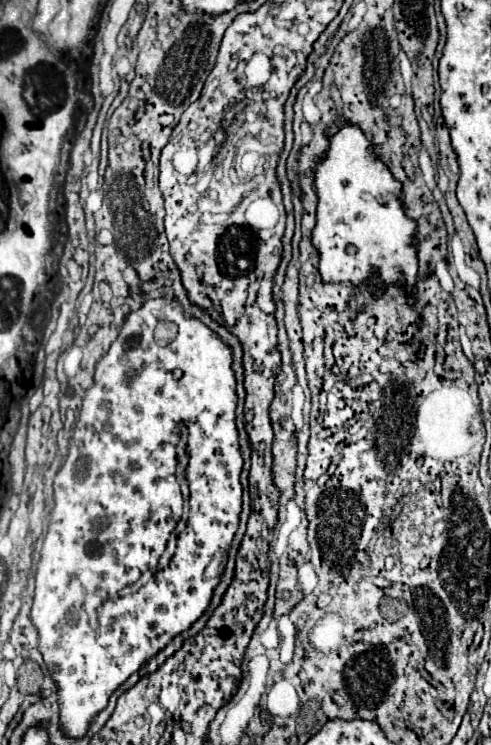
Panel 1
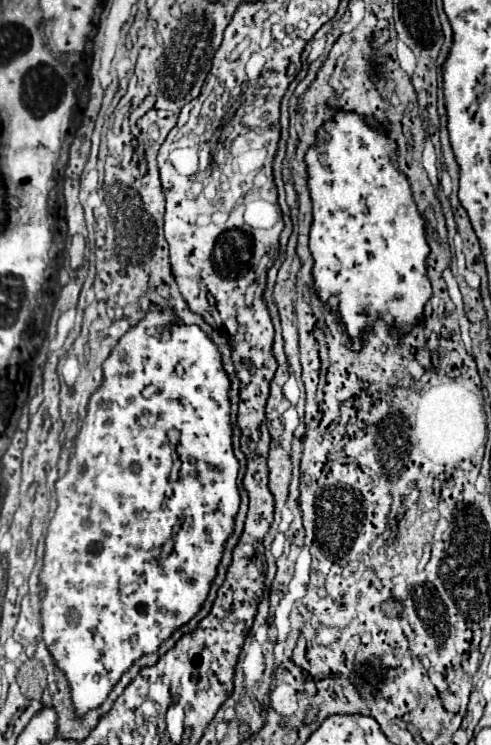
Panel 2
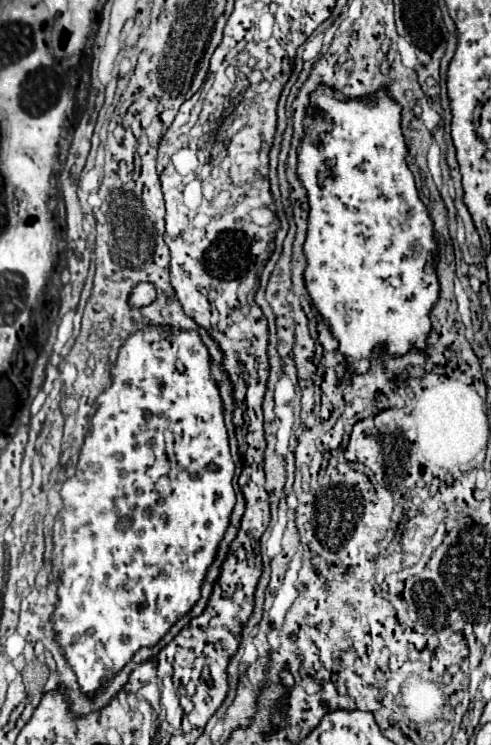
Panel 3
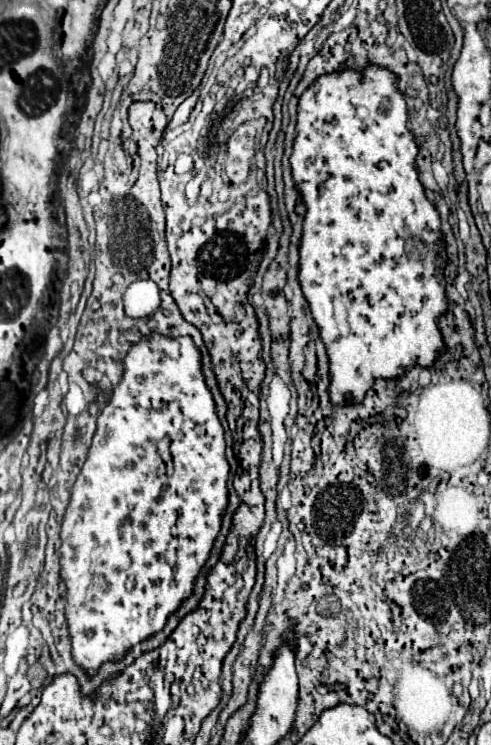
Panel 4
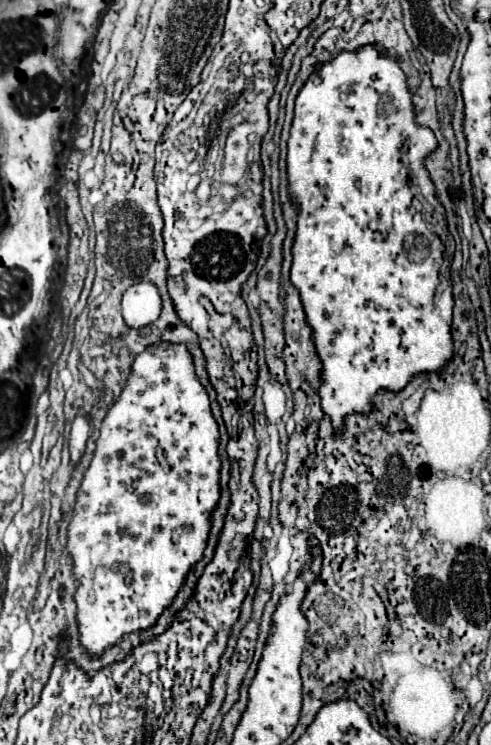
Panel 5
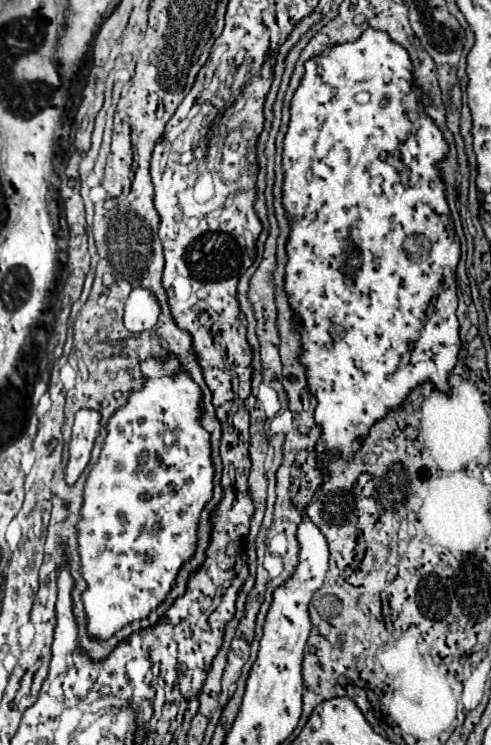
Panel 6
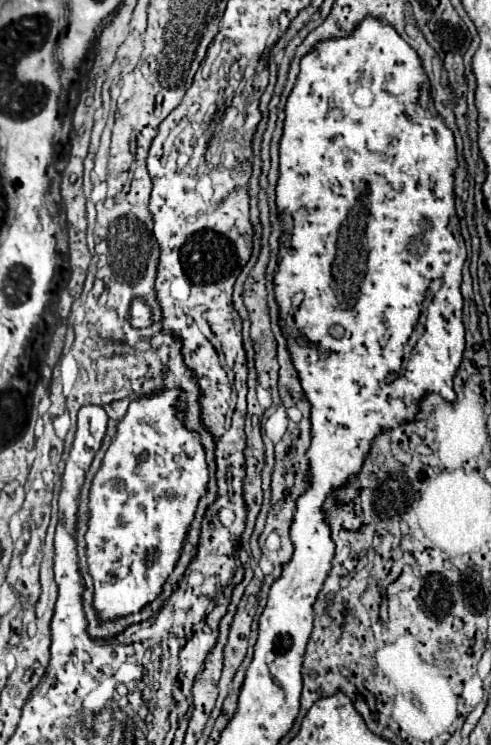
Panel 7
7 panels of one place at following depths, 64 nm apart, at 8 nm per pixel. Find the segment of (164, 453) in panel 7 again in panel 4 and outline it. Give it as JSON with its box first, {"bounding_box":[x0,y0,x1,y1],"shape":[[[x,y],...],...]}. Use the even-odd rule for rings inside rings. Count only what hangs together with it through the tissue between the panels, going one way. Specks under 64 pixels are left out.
{"bounding_box":[60,334,230,676],"shape":[[[152,334],[152,338],[142,338],[136,346],[130,348],[130,352],[124,358],[124,376],[122,382],[112,390],[108,404],[104,406],[100,418],[98,418],[98,430],[94,434],[90,452],[88,452],[88,460],[78,476],[78,480],[72,486],[72,498],[70,504],[66,508],[66,516],[62,520],[62,548],[60,548],[60,566],[62,566],[62,578],[68,586],[68,602],[66,602],[66,618],[68,618],[68,626],[70,626],[70,640],[72,640],[72,656],[74,660],[86,668],[86,672],[90,676],[94,676],[98,672],[98,668],[106,662],[106,660],[118,660],[126,654],[128,648],[132,648],[134,644],[146,640],[148,636],[160,632],[168,620],[168,616],[178,610],[178,606],[182,604],[182,600],[186,600],[192,594],[194,588],[194,580],[200,572],[200,568],[204,566],[204,562],[208,560],[208,554],[212,550],[212,544],[220,532],[220,524],[222,524],[222,512],[228,504],[228,474],[230,474],[230,466],[226,462],[224,456],[224,428],[216,416],[214,410],[214,400],[212,394],[204,382],[202,376],[202,362],[200,362],[200,352],[194,346],[190,336],[182,336],[176,338],[178,340],[178,350],[160,350],[160,338],[164,344],[164,336],[160,334]],[[164,436],[170,438],[170,456],[172,456],[172,464],[174,464],[174,472],[172,476],[166,474],[166,464],[160,460],[158,452],[156,452],[156,442],[162,440]]]}

